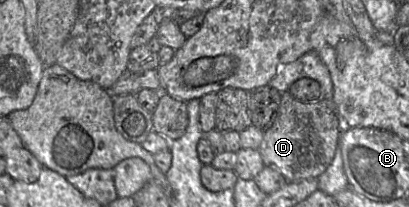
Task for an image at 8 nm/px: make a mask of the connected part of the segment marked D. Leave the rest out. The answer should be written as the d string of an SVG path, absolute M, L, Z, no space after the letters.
M289 91L281 93L279 115L272 127L264 132L258 148L264 165L279 171L288 182L317 179L335 156L343 122L328 101L302 102Z

